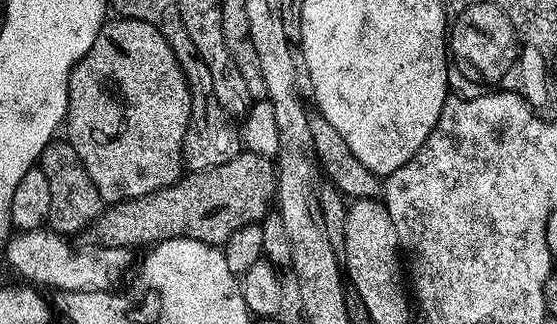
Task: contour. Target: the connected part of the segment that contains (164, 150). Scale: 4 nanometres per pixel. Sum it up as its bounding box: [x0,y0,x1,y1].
[63,17,195,203]

